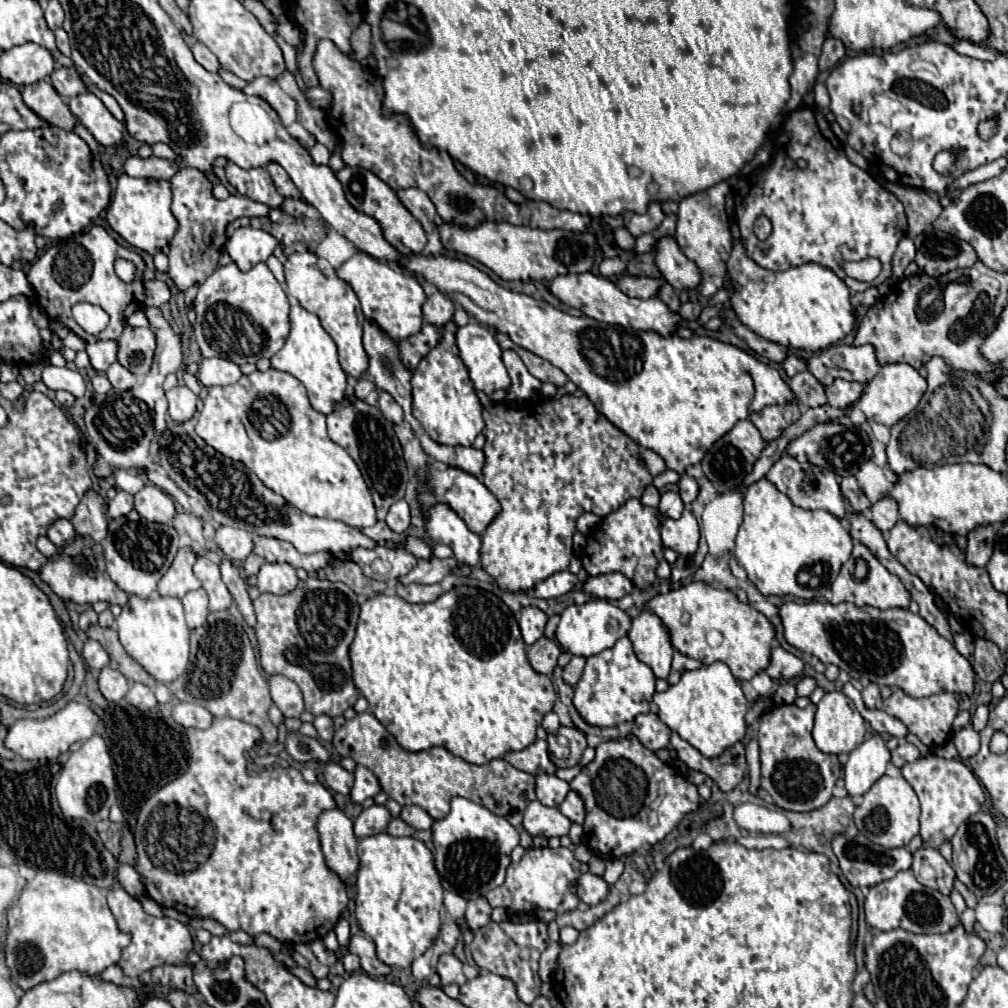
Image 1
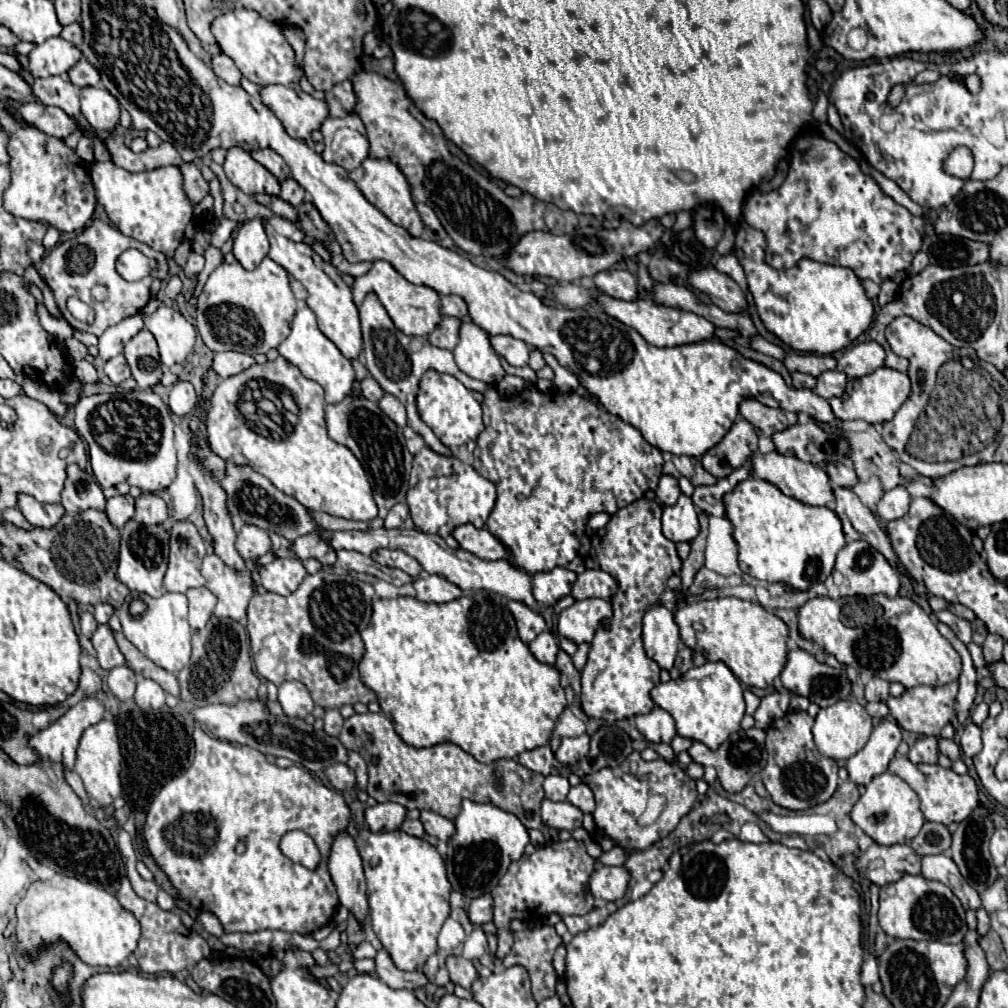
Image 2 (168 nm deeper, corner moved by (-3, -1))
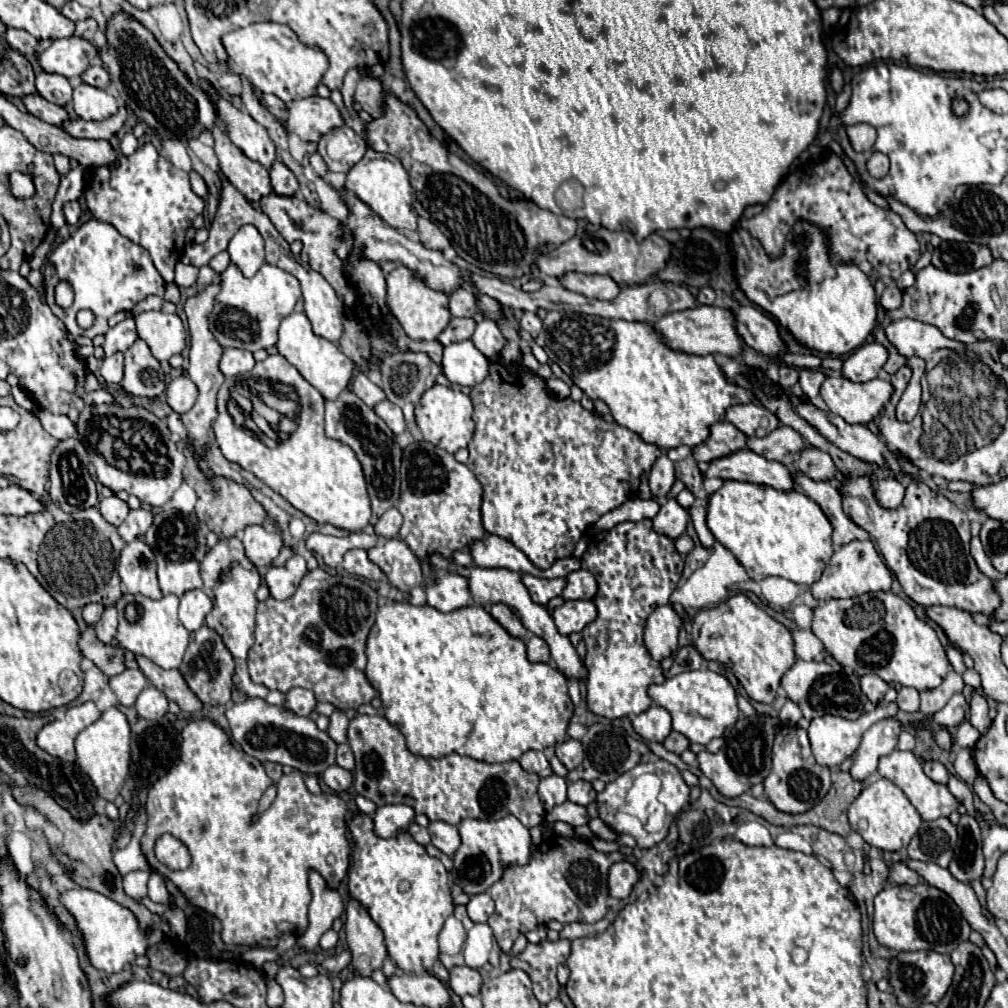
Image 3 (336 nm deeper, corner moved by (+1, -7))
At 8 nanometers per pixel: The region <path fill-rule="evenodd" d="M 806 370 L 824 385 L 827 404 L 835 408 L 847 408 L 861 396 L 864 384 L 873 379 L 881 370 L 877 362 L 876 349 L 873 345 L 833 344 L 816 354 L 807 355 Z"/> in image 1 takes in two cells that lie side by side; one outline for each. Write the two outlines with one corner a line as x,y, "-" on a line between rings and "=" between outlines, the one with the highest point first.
833,344
816,354
807,355
806,370
822,383
829,385
834,379
865,384
881,370
873,345
=
838,378
824,386
827,404
835,408
847,408
861,396
864,384

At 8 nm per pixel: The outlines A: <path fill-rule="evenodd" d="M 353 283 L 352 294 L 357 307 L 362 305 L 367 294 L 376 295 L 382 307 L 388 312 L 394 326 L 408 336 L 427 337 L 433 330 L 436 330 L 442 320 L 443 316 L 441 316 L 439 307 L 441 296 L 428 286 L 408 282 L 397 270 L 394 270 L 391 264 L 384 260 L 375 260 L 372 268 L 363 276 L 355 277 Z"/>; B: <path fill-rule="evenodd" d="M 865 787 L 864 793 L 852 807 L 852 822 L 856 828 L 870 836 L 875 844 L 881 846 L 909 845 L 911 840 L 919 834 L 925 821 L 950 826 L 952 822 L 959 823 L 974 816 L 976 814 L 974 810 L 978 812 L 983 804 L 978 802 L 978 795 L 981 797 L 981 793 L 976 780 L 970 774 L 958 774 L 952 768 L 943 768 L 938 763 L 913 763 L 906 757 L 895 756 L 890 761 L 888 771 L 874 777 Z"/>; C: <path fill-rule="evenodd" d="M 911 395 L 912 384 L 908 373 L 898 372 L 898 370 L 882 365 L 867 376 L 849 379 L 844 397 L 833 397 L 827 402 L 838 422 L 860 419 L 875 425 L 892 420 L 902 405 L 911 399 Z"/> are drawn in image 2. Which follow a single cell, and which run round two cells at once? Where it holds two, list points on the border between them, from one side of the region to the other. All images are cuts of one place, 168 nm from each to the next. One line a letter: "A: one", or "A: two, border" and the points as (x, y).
A: one
B: two, border (888, 771), (901, 777), (917, 795), (921, 814), (925, 820)
C: one

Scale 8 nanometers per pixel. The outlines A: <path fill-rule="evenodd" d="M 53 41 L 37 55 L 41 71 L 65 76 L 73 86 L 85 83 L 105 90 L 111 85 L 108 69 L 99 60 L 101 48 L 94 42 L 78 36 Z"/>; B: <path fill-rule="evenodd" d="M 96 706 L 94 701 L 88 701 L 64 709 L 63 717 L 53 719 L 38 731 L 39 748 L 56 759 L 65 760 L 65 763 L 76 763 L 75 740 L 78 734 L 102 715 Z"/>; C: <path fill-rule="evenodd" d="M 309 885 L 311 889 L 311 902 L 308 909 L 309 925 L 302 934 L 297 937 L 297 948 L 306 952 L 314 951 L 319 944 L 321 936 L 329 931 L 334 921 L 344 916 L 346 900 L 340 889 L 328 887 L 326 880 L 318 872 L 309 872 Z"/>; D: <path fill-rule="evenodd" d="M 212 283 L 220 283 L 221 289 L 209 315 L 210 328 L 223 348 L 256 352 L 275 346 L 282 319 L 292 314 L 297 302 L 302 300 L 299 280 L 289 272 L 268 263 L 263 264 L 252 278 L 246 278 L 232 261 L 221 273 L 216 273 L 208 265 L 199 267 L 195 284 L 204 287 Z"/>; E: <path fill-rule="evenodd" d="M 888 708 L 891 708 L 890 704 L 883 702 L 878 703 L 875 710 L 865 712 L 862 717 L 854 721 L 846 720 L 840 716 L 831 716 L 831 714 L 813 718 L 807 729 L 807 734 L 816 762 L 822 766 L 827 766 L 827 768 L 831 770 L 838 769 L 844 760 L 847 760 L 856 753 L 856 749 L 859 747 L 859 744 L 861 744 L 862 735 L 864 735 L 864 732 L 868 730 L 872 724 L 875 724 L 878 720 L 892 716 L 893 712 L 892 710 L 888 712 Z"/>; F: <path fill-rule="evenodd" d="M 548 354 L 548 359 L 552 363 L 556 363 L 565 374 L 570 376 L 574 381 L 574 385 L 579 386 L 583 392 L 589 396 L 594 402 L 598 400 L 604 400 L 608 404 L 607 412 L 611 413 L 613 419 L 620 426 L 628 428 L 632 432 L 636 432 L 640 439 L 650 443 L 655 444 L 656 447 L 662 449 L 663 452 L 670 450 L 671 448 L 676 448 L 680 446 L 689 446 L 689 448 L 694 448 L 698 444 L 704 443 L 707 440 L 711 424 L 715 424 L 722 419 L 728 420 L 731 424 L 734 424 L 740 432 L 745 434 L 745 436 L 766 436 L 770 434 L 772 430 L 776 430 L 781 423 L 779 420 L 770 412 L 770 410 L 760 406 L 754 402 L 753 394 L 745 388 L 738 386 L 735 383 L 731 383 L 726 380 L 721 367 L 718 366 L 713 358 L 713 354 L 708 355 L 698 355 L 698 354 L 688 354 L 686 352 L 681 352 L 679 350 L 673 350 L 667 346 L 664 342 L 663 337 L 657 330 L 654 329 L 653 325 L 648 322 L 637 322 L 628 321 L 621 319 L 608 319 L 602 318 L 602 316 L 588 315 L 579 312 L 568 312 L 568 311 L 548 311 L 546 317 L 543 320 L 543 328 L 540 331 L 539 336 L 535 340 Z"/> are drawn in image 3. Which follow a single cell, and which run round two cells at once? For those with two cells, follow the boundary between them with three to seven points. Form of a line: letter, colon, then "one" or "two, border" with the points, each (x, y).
A: two, border (98, 60), (96, 59), (80, 76), (83, 82)
B: one
C: one
D: one
E: one
F: two, border (753, 402), (730, 405), (725, 410), (725, 418)

